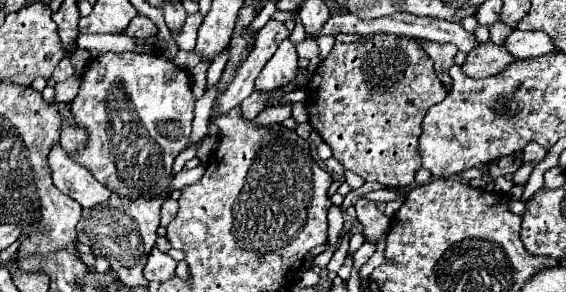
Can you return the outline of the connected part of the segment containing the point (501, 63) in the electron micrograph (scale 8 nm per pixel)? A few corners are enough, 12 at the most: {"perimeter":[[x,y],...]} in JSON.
{"perimeter":[[479,43],[461,69],[473,79],[499,75],[511,63],[501,45]]}

